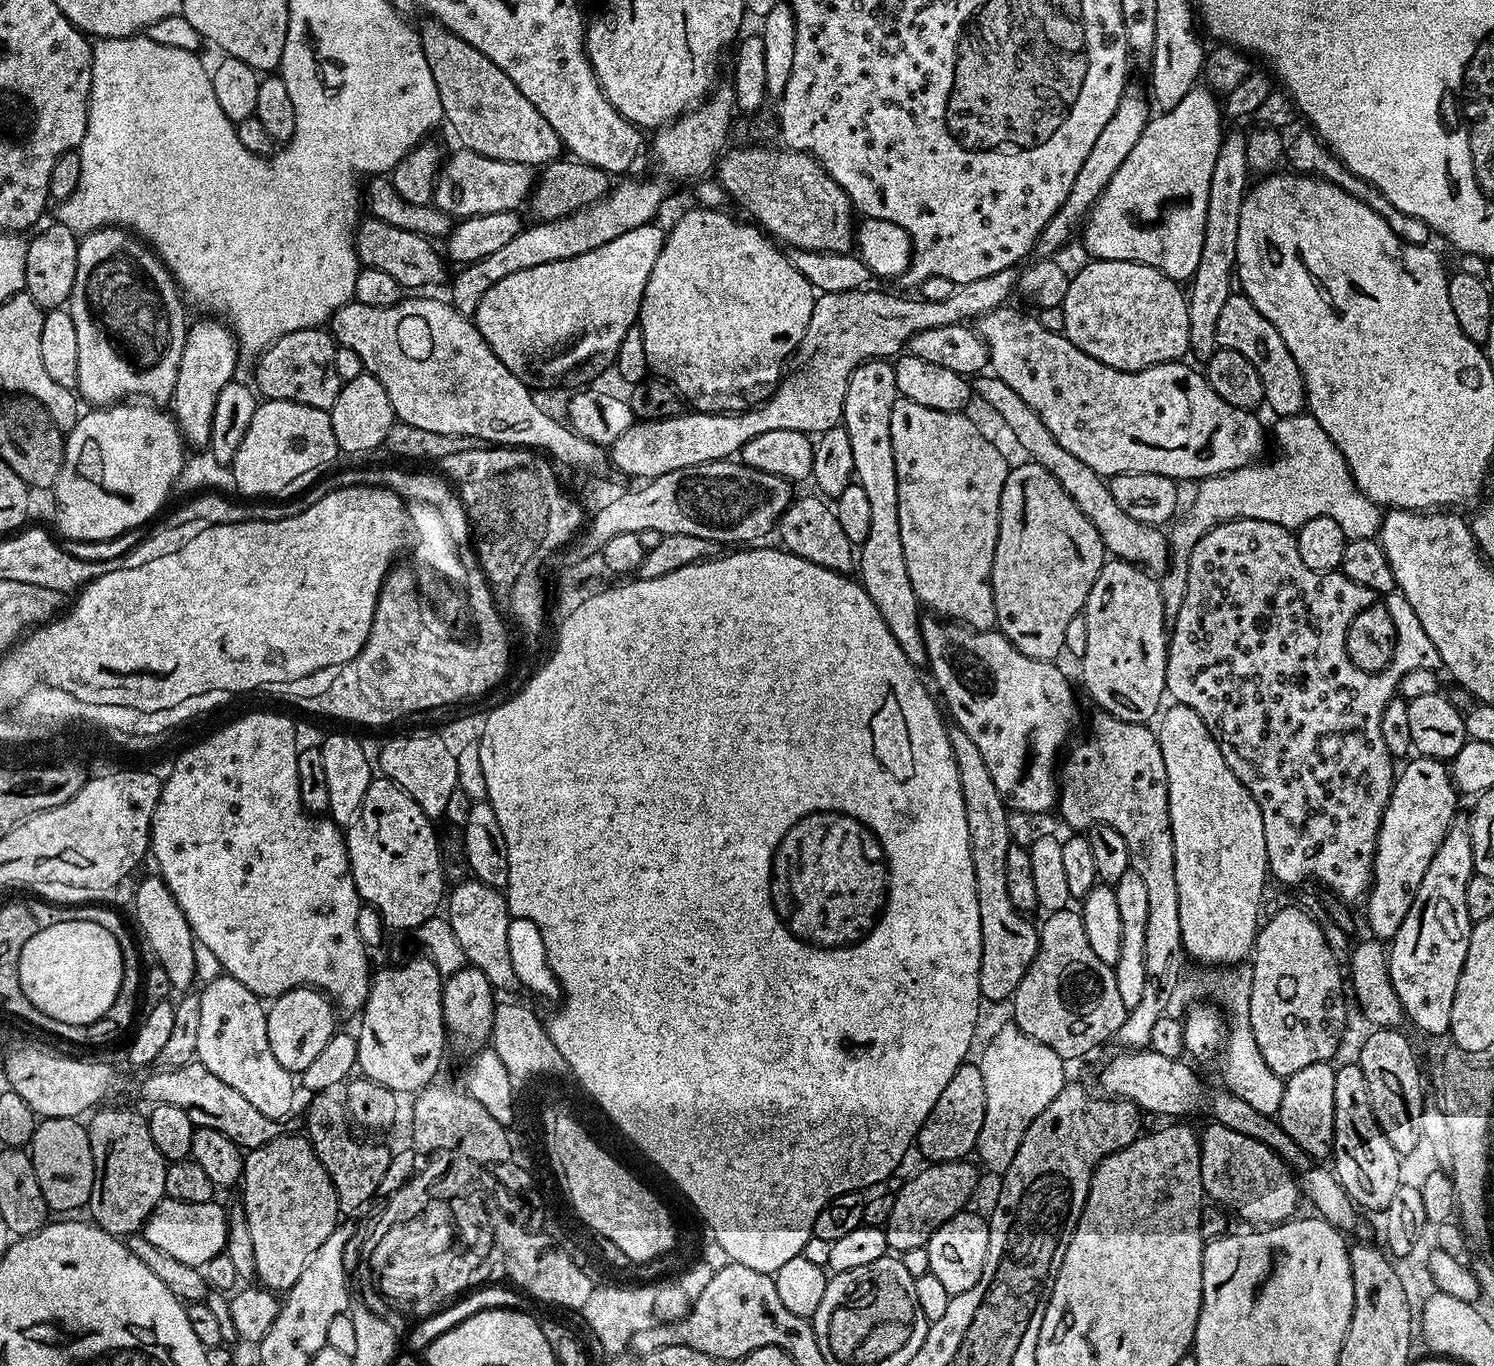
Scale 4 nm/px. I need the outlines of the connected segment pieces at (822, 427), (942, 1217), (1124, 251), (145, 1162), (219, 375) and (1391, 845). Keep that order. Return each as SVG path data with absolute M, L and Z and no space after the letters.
M1007 268L998 274L990 274L990 278L974 278L974 282L957 286L954 294L943 302L911 300L908 296L868 292L864 288L819 293L813 302L805 337L794 353L796 365L792 373L789 371L780 380L767 400L744 411L688 410L665 420L633 422L630 430L610 445L611 467L628 476L641 476L641 481L647 482L662 474L670 474L670 470L735 457L750 438L758 438L758 434L767 434L770 430L819 434L835 428L844 414L848 379L859 364L895 357L907 345L908 339L922 330L972 322L990 310L1005 307L1009 303L1008 295L1013 295L1017 287L1017 275L1016 268Z
M955 1160L949 1164L929 1163L924 1167L928 1168L910 1177L900 1189L895 1189L894 1210L890 1210L888 1223L883 1227L886 1242L893 1253L925 1247L945 1222L965 1211L967 1204L964 1203L976 1188L976 1172L968 1162Z
M1197 86L1188 91L1186 98L1182 98L1182 102L1178 102L1178 106L1161 111L1156 115L1149 119L1142 138L1138 138L1134 150L1130 150L1126 162L1122 162L1122 166L1118 166L1118 170L1114 170L1114 178L1110 178L1106 190L1096 199L1095 206L1088 213L1082 225L1084 248L1089 252L1087 254L1089 257L1098 260L1125 260L1126 262L1149 264L1174 281L1188 282L1191 281L1194 270L1198 270L1198 257L1202 255L1202 234L1206 230L1206 198L1210 198L1210 174L1214 174L1214 161L1218 158L1218 150L1222 139L1222 127L1220 128L1222 104L1217 93L1213 92L1211 88Z
M114 1106L93 1111L92 1121L86 1124L94 1158L94 1186L86 1208L92 1211L91 1219L102 1230L117 1238L127 1238L143 1229L152 1211L165 1199L168 1164L158 1146L154 1146L143 1115L128 1108L110 1107Z
M200 318L188 326L186 342L182 350L182 362L178 362L178 378L172 391L170 412L174 417L185 445L207 449L210 438L210 422L214 416L214 402L222 386L233 383L236 372L238 345L231 328L220 318Z
M1417 755L1415 759L1409 759L1401 772L1399 769L1377 834L1372 887L1368 889L1366 905L1368 928L1372 931L1369 933L1381 942L1390 942L1398 934L1398 926L1402 926L1402 918L1406 918L1414 894L1418 894L1418 886L1422 886L1434 850L1438 850L1442 838L1446 838L1446 830L1458 815L1458 793L1449 765L1429 756Z

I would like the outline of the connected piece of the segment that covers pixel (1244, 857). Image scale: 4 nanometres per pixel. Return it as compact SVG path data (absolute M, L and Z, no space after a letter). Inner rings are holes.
M1169 703L1163 709L1154 731L1158 738L1158 746L1162 750L1162 762L1166 762L1166 782L1168 783L1168 813L1170 814L1170 830L1174 842L1174 878L1178 878L1178 922L1182 922L1182 942L1185 953L1196 960L1201 960L1204 966L1236 966L1249 959L1252 945L1256 942L1260 917L1260 895L1264 892L1264 883L1269 883L1268 855L1266 854L1266 830L1262 830L1262 810L1258 810L1258 802L1234 778L1234 770L1226 766L1226 758L1222 758L1222 750L1218 750L1218 742L1214 742L1214 734L1202 722L1202 718L1196 711L1190 710L1190 706L1180 703Z

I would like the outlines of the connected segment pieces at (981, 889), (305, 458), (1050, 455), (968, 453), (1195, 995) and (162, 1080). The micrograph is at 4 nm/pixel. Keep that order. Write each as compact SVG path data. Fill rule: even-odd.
M958 726L948 729L948 737L954 750L954 762L958 762L958 782L962 782L962 802L966 802L966 826L970 830L970 854L974 862L974 882L978 894L978 918L982 926L982 958L980 959L980 995L985 1001L1007 1001L1016 991L1018 982L1026 974L1030 962L1034 962L1040 934L1037 925L1031 924L1029 917L1019 912L1010 902L1010 894L1006 890L1006 850L1014 842L1012 828L1008 825L1010 809L1004 802L1004 797L998 794L998 786L994 786L994 778L990 778L990 770L986 762L970 739L970 734Z
M264 400L256 405L254 418L250 418L246 438L242 438L238 454L234 454L230 471L237 490L244 498L291 498L311 485L317 479L316 471L326 467L335 456L338 456L338 449L329 409L302 406L285 400Z
M995 374L977 375L974 380L974 392L996 411L997 418L1008 427L1009 434L1020 443L1021 450L1028 455L1025 457L1031 463L1042 466L1042 470L1050 470L1050 474L1058 478L1062 490L1066 490L1066 494L1074 498L1078 510L1082 510L1082 514L1086 514L1086 518L1094 522L1094 530L1098 530L1098 538L1102 538L1105 553L1109 557L1139 564L1144 571L1153 574L1167 572L1170 563L1169 537L1165 533L1163 536L1160 533L1163 531L1157 525L1138 522L1130 518L1126 510L1119 508L1110 494L1105 477L1090 470L1086 462L1074 458L1070 450L1062 450L1062 446L1058 446L1058 438L1054 438L1050 430L1046 430L1046 422L1042 422L1042 418L1038 418L1038 414L1030 410L1030 406L1026 406L1026 402L1022 402L1022 398L1018 398L1018 394L1014 394L1014 390L1006 386L1006 382L1002 382L1002 378Z
M897 398L894 402L894 410L890 410L890 438L894 446L894 466L898 474L898 527L902 530L902 550L906 550L906 574L910 574L910 586L914 586L914 594L920 599L921 605L929 613L940 618L947 618L952 622L959 622L979 632L990 632L996 628L996 615L994 614L994 594L992 593L992 567L994 566L994 550L998 542L998 522L1000 521L1000 499L1002 498L1002 486L1006 482L1010 471L1010 464L1004 461L1004 456L976 429L974 421L964 412L943 412L942 410L930 410L930 406L918 406L918 402L910 402L903 398Z
M1247 967L1224 968L1221 970L1200 970L1198 974L1181 977L1178 985L1174 986L1173 996L1169 999L1165 1013L1176 1019L1181 1019L1189 1006L1195 1002L1213 998L1226 1015L1228 1027L1226 1030L1225 1047L1222 1058L1222 1084L1242 1102L1247 1102L1260 1114L1273 1117L1281 1108L1284 1093L1283 1077L1274 1074L1262 1059L1258 1042L1250 1027L1249 1002L1252 973Z
M193 1062L177 1068L161 1067L159 1071L150 1073L140 1084L140 1096L148 1106L178 1106L178 1110L184 1111L186 1118L190 1118L197 1128L218 1130L218 1134L226 1134L226 1138L230 1138L230 1142L237 1144L241 1150L257 1148L282 1135L281 1121L258 1114L258 1109L246 1102L238 1090L233 1090L222 1082L222 1078L210 1074L206 1066Z

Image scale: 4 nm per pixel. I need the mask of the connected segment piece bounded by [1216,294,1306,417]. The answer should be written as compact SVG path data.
M1233 294L1226 298L1218 317L1216 342L1219 347L1238 350L1238 354L1258 370L1258 378L1262 378L1264 404L1272 407L1277 417L1298 416L1305 411L1304 379L1298 370L1298 362L1294 362L1294 354L1286 350L1282 334L1278 334L1276 327L1249 302L1247 296Z

